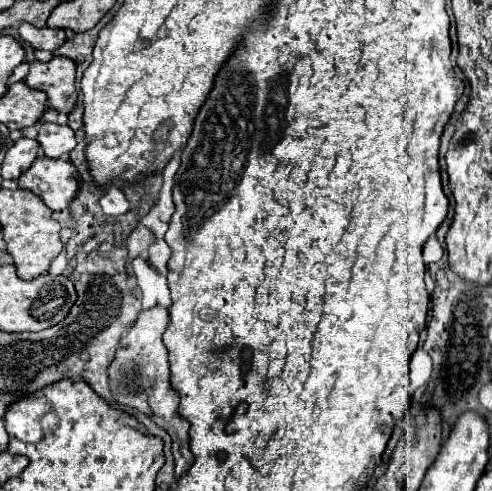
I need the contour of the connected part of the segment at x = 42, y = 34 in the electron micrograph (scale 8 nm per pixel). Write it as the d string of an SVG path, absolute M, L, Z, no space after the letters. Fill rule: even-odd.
M21 25L19 33L21 33L21 39L31 43L35 49L53 51L65 41L65 29L49 29L49 27L37 29L35 25Z

